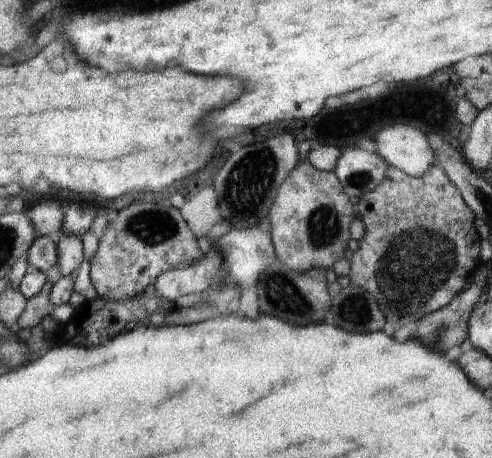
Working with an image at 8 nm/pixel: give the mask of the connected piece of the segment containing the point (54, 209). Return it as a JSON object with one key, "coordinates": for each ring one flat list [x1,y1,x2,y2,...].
{"coordinates":[[48,200,47,202,36,204,36,206,25,212,26,216,30,218,32,226,34,226,34,234,37,237,59,236,64,220,64,212,62,212,60,206,60,203,54,202,54,200]]}

